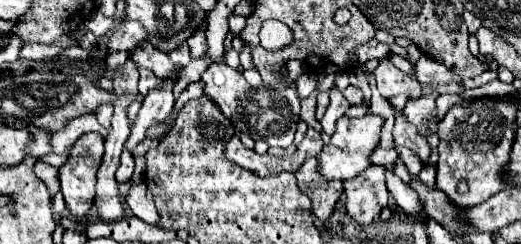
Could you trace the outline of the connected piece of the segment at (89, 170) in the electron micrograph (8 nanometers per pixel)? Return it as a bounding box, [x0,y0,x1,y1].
[59,134,103,218]

